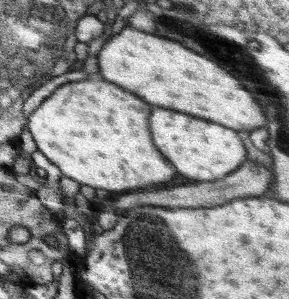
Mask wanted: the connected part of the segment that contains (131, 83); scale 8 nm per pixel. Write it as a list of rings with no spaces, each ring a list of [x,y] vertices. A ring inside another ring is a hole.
[[[127,25],[107,41],[99,57],[105,81],[123,86],[151,104],[175,108],[176,112],[215,121],[236,131],[251,131],[266,124],[267,114],[238,77],[231,76],[216,61],[191,52],[175,40],[147,34]]]

